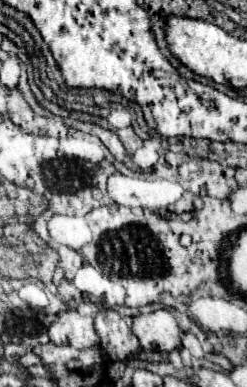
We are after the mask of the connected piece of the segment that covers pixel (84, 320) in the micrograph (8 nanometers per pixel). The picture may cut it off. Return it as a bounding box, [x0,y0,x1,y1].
[48,309,98,349]

